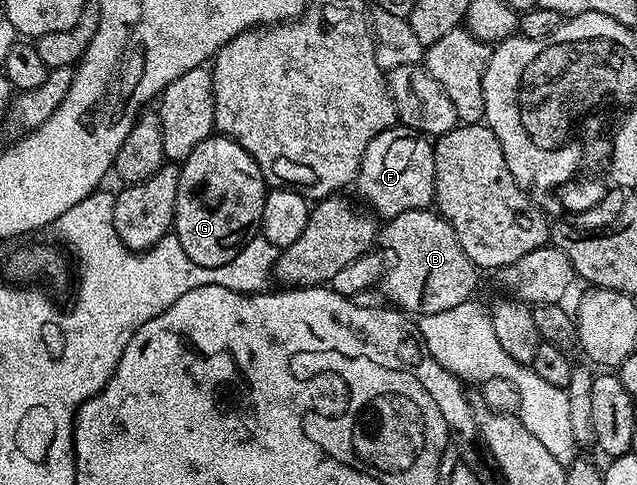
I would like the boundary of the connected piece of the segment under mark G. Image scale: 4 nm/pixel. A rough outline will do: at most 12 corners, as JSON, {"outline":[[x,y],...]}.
{"outline":[[213,134],[178,170],[173,235],[197,266],[233,262],[269,185]]}

